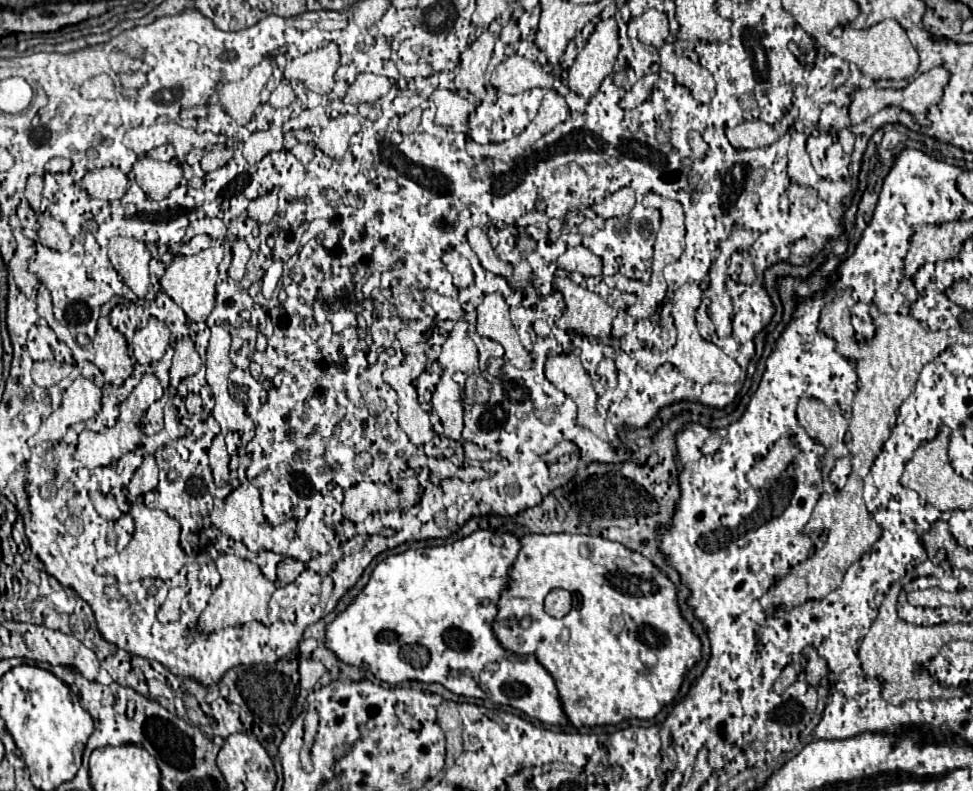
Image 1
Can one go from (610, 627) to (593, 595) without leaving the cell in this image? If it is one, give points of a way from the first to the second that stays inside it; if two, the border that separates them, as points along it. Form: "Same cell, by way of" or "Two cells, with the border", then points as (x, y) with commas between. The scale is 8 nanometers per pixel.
Same cell, by way of (599, 617)

